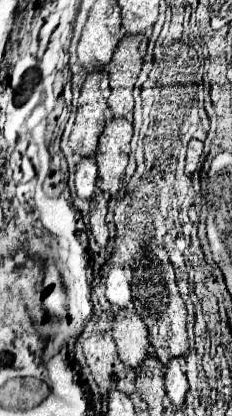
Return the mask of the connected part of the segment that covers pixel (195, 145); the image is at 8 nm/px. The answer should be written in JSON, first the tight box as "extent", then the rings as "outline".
{"extent":[185,139,203,173],"outline":[[[191,139],[189,141],[189,147],[187,147],[187,165],[185,165],[185,173],[193,173],[199,165],[199,159],[201,159],[201,153],[203,153],[203,141],[199,139]]]}

